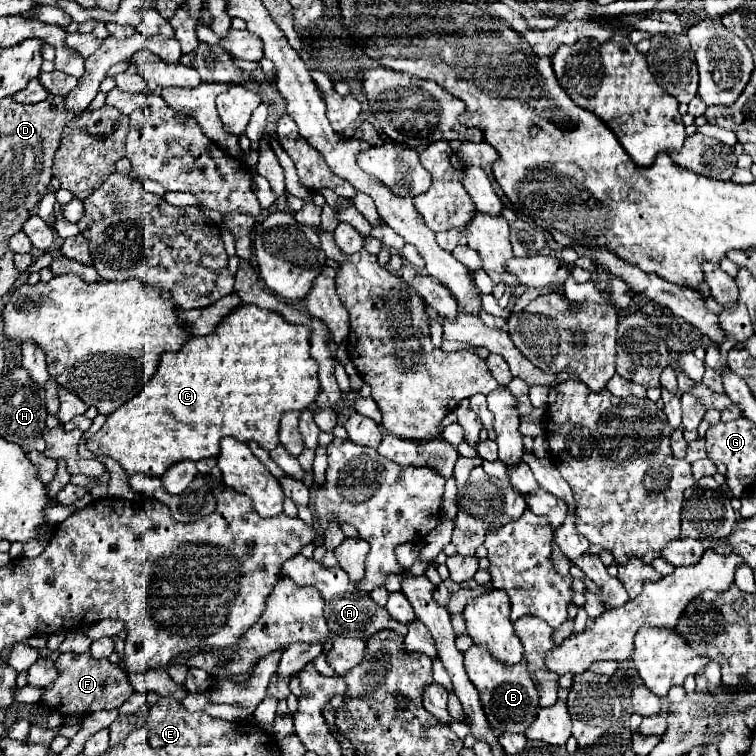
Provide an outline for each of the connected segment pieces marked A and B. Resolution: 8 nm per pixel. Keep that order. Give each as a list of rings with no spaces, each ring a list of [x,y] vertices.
[[[294,556],[290,560],[286,560],[280,568],[280,576],[282,578],[292,578],[296,586],[314,586],[322,592],[324,600],[326,600],[326,608],[324,608],[324,616],[326,616],[326,622],[330,626],[330,632],[332,634],[340,634],[340,636],[354,636],[354,638],[360,638],[360,640],[368,640],[372,634],[380,632],[380,630],[394,630],[402,636],[406,636],[408,628],[404,624],[398,624],[396,620],[390,620],[390,614],[374,604],[370,600],[370,596],[362,596],[360,592],[354,592],[354,584],[350,582],[348,574],[336,566],[336,568],[322,568],[316,560],[308,560],[304,556]]]
[[[472,644],[464,652],[464,666],[470,682],[480,694],[490,726],[498,732],[524,732],[526,726],[532,724],[534,712],[538,710],[538,690],[526,672],[526,660],[520,660],[518,664],[504,664],[496,660],[484,644]]]

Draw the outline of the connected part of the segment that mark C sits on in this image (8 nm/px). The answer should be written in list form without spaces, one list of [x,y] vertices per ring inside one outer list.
[[[242,304],[240,308],[236,308],[218,328],[214,334],[210,336],[192,336],[186,346],[180,350],[180,352],[168,352],[160,358],[160,366],[158,366],[158,372],[154,374],[154,378],[146,384],[146,388],[134,396],[132,400],[128,400],[126,404],[122,404],[116,412],[112,412],[106,420],[106,424],[92,436],[88,438],[86,442],[86,448],[96,454],[96,456],[110,456],[114,458],[124,470],[128,476],[134,476],[134,474],[144,474],[144,476],[156,476],[160,478],[172,464],[176,462],[182,462],[182,460],[192,460],[192,462],[198,462],[202,458],[216,458],[220,454],[220,440],[226,438],[226,436],[232,436],[232,438],[238,438],[242,442],[250,442],[254,440],[260,448],[264,450],[272,450],[280,444],[278,440],[278,426],[280,426],[280,418],[284,412],[288,410],[306,410],[316,398],[318,398],[318,392],[320,392],[320,384],[318,384],[318,364],[314,364],[314,360],[310,360],[310,330],[306,326],[292,326],[288,324],[286,320],[282,320],[282,316],[278,316],[276,312],[270,312],[270,310],[264,310],[264,308],[258,308],[258,306],[252,306],[252,304]]]

